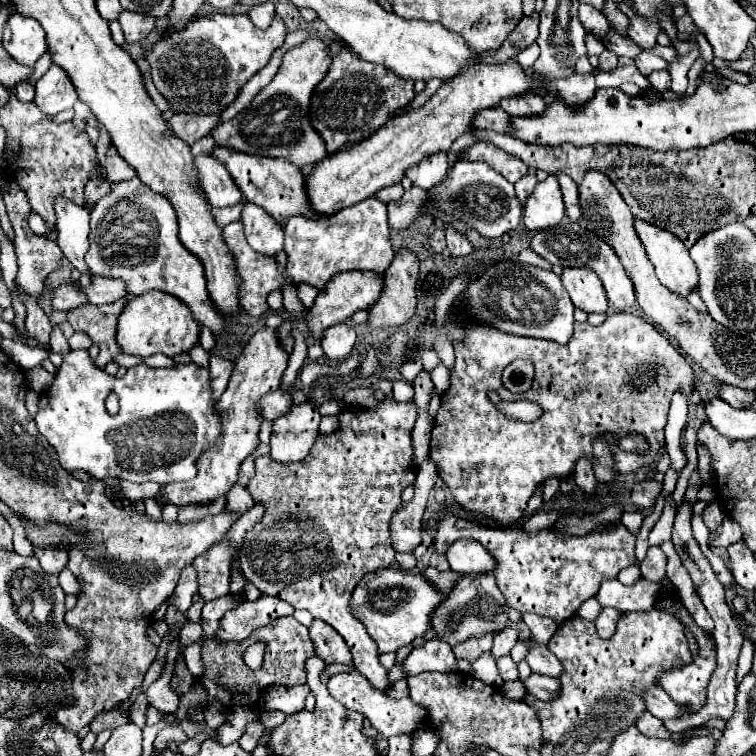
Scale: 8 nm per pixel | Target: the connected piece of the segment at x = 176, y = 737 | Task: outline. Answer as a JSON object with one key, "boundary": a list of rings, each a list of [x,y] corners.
{"boundary":[[[168,726],[168,728],[164,728],[164,730],[156,736],[154,746],[158,748],[158,752],[162,752],[164,748],[168,748],[168,742],[176,742],[176,744],[180,744],[182,740],[186,740],[186,734],[184,734],[180,728]]]}

